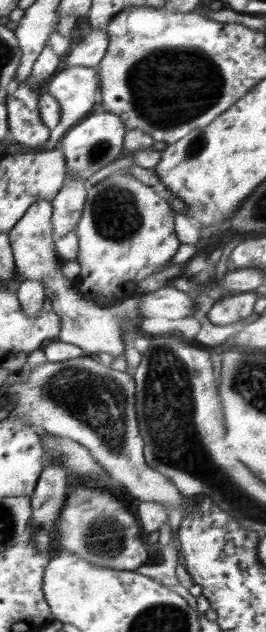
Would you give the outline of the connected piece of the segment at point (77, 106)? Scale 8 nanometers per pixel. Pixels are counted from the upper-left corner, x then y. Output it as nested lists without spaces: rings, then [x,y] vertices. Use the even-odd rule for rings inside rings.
[[[67,66],[57,73],[47,91],[61,107],[59,124],[50,130],[49,145],[53,147],[70,127],[98,108],[95,95],[99,90],[97,67]]]

